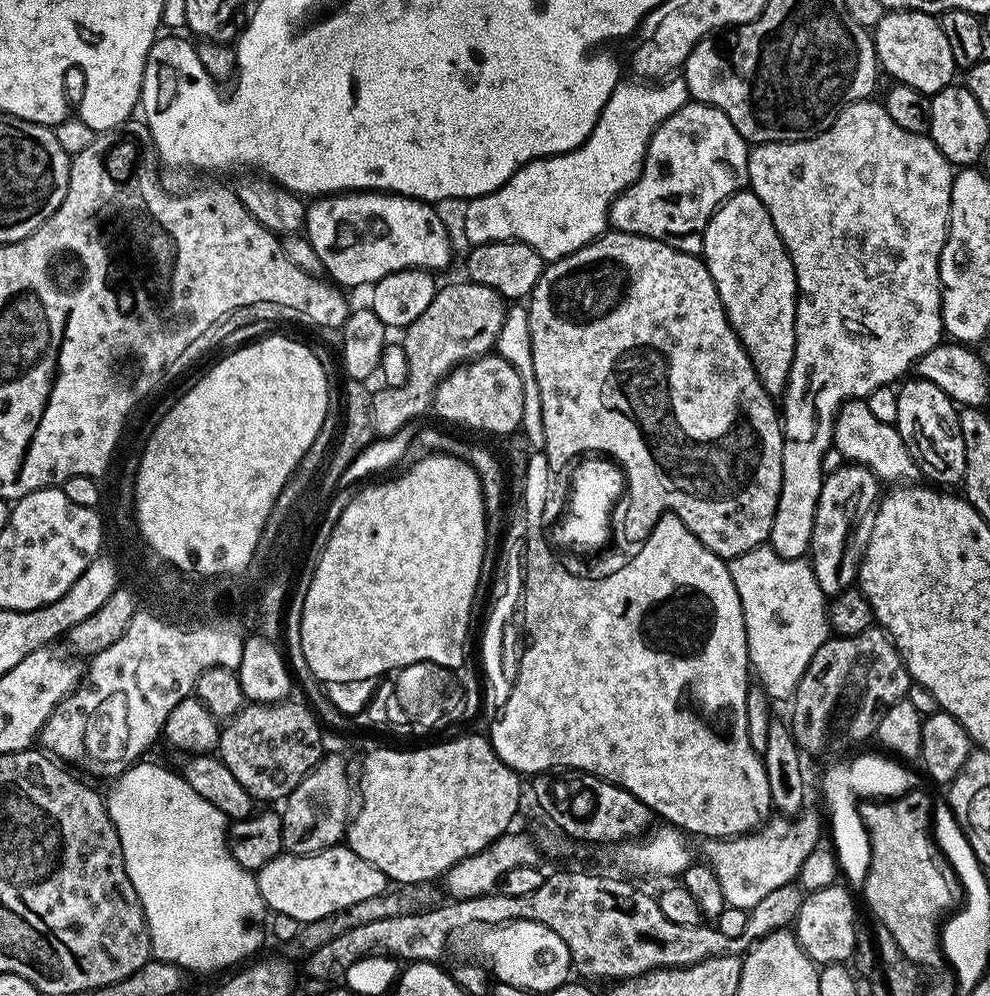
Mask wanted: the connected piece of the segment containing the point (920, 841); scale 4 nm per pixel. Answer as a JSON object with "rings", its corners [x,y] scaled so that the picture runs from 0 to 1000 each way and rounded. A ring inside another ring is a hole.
{"rings":[[[933,793],[896,805],[869,807],[869,820],[881,843],[881,864],[871,899],[877,903],[887,927],[895,930],[903,946],[911,950],[911,958],[934,970],[951,967],[952,921],[963,911],[962,899],[968,896],[964,877],[945,849],[942,818],[942,804],[937,804]]]}

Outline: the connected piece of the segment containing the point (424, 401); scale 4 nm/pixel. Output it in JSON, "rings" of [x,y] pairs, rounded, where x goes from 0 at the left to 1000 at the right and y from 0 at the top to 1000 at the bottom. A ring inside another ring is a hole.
{"rings":[[[476,283],[453,285],[441,288],[438,299],[412,329],[407,330],[406,344],[410,351],[412,379],[406,388],[393,390],[384,388],[374,400],[380,403],[380,410],[412,410],[415,423],[423,423],[424,417],[436,409],[436,399],[440,389],[459,370],[474,361],[492,357],[501,348],[501,340],[507,331],[511,302],[495,287]]]}

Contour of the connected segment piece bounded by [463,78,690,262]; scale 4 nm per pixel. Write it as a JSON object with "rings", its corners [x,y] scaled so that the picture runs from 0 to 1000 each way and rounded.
{"rings":[[[687,78],[641,83],[623,84],[592,143],[563,157],[536,161],[534,165],[528,165],[503,191],[472,202],[468,206],[469,237],[474,241],[474,246],[494,245],[500,241],[525,241],[544,253],[551,263],[557,263],[592,248],[603,237],[609,237],[615,228],[614,208],[645,179],[661,131],[697,100],[695,85]]]}

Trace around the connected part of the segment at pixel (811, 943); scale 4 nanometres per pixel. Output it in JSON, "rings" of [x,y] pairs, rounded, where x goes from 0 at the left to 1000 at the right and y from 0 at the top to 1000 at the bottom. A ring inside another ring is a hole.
{"rings":[[[841,890],[813,899],[810,914],[802,925],[804,945],[825,970],[853,968],[862,963],[865,954],[865,912],[861,909],[862,897],[856,891]]]}

